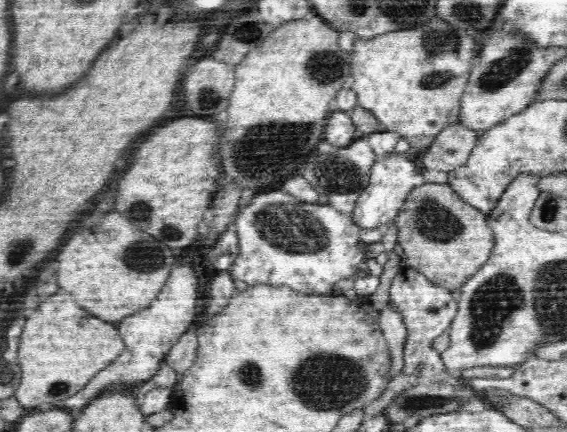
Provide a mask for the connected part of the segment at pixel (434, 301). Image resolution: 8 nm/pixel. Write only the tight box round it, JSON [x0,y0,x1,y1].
[390,266,481,404]

